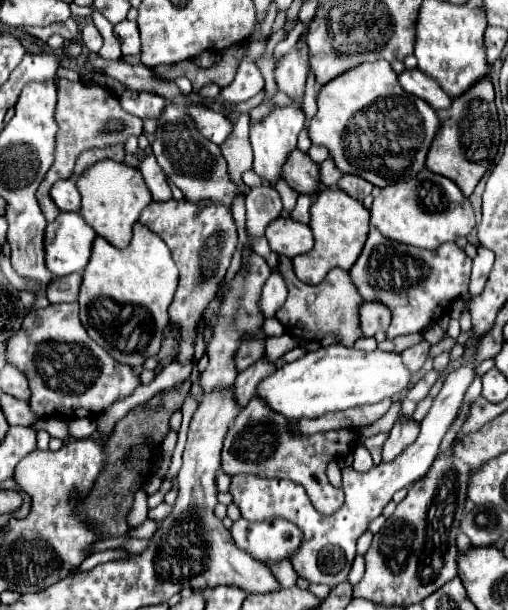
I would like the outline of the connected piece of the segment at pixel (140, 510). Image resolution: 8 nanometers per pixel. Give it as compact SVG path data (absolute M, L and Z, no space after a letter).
M138 489L136 495L134 495L134 505L132 505L132 515L128 517L128 525L130 527L138 527L142 525L142 521L146 519L148 515L148 505L146 505L146 491L144 489Z

